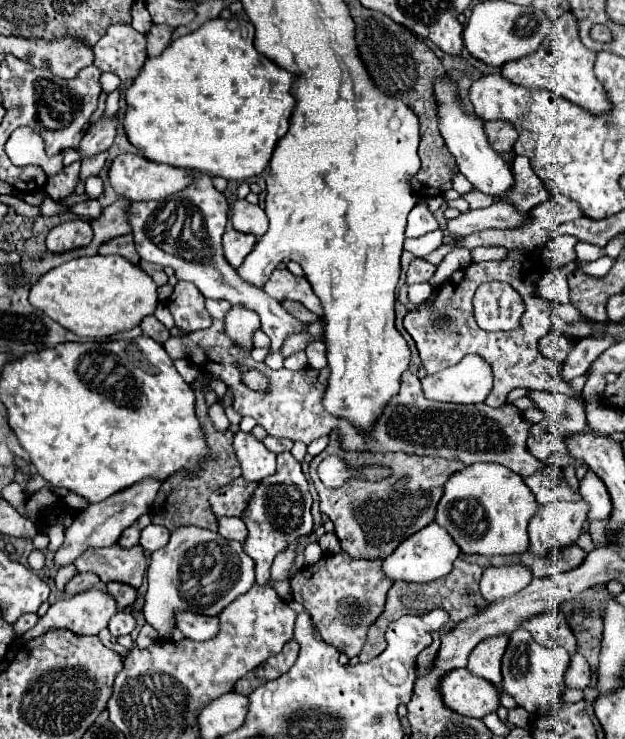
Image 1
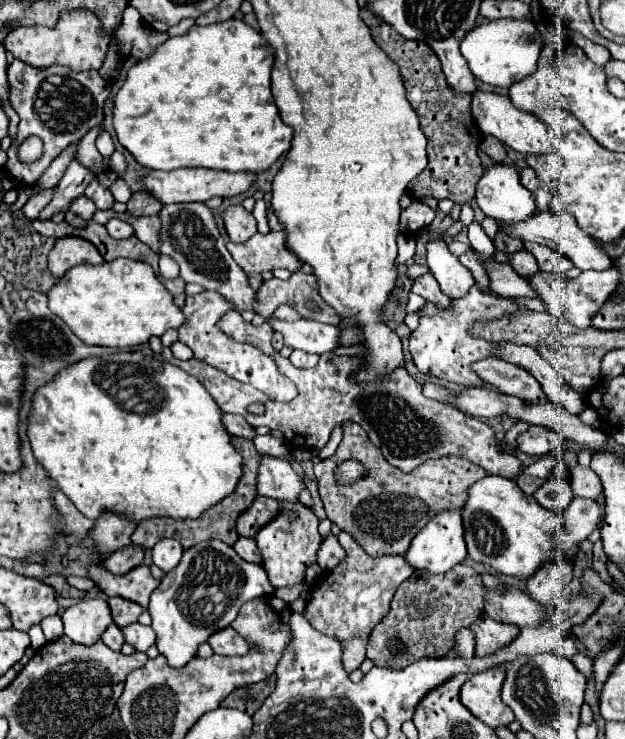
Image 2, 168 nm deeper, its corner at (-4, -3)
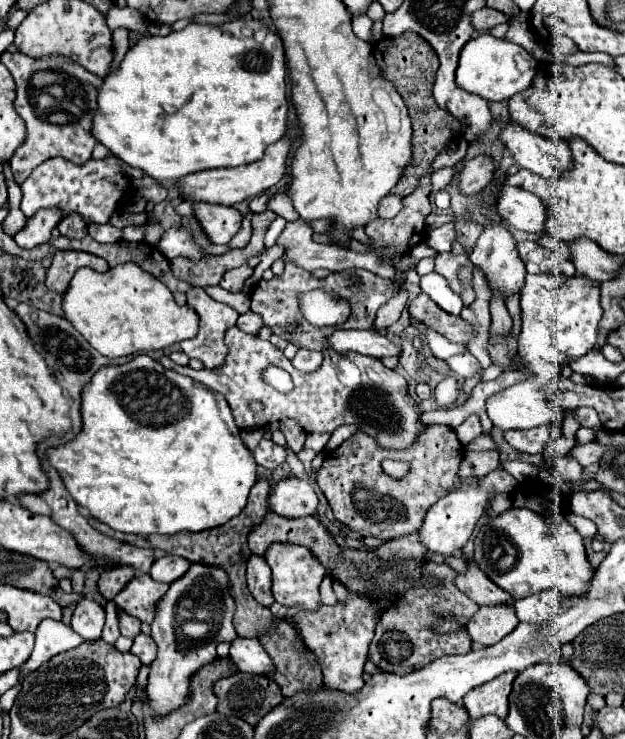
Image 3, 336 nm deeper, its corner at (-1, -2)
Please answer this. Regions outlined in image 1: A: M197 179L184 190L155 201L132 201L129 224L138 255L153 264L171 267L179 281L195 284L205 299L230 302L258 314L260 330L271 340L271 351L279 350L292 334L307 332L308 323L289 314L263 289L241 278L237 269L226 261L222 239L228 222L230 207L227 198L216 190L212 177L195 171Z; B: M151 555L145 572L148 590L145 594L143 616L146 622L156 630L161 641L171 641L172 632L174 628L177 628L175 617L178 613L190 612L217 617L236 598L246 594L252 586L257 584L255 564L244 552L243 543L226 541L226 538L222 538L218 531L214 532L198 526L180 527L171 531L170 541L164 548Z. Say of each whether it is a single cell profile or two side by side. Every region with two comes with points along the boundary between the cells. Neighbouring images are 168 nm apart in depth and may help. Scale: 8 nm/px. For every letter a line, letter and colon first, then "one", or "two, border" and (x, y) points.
A: one
B: one

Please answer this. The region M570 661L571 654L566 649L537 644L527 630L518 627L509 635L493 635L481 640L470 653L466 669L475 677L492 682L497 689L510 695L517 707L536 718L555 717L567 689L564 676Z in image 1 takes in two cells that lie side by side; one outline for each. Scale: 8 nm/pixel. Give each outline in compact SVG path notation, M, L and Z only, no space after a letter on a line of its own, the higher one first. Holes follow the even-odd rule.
M517 628L509 634L509 644L501 660L502 683L500 691L510 695L516 702L516 706L524 708L528 713L535 715L536 718L555 717L562 706L564 690L567 689L564 676L570 666L571 654L566 649L559 647L546 647L543 644L537 644L534 638L527 633L527 630Z
M507 634L493 635L481 640L470 653L466 669L475 677L492 682L500 690L502 683L501 660L509 640L510 637Z

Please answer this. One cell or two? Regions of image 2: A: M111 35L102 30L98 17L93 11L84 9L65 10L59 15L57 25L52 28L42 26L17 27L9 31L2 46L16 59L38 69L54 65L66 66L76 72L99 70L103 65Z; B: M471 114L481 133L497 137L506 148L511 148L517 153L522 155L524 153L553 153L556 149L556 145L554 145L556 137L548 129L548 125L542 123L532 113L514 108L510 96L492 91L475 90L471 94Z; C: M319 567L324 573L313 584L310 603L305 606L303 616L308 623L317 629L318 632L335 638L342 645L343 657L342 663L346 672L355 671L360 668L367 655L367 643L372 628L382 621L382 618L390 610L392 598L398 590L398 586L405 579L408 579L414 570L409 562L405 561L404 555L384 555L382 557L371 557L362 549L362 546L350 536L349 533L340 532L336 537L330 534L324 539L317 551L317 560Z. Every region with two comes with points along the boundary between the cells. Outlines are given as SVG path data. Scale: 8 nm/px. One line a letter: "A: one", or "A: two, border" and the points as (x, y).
A: one
B: one
C: two, border (337, 537), (337, 541), (344, 551), (343, 558), (331, 569), (324, 572)

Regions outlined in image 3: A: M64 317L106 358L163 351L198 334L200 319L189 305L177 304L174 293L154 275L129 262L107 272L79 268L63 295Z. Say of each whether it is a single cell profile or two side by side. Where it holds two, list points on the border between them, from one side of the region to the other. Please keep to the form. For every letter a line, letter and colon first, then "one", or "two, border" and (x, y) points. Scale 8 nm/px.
A: one

